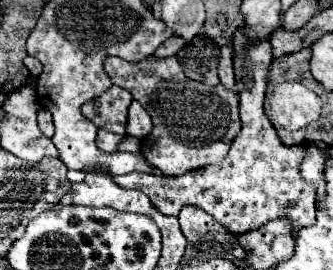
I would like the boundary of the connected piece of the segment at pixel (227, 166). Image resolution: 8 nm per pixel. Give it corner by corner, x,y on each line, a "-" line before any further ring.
239,27
233,33
233,69
235,69
235,87
237,93
241,97
241,133
235,137
235,141
231,143
231,149
227,153
227,157
217,163
217,165
209,165
209,167
201,167
195,171
187,171
179,177
165,177
165,175
145,175
145,173
127,173
121,177
113,177
113,181
119,187
125,189
139,189
143,191
151,203
157,207
157,211
161,211
163,215
171,215
177,217
181,207
185,205
195,205
199,209
203,209
205,213
209,213
219,225
223,225
227,231
241,235
253,229
259,229
263,223
275,219
275,217
289,217
293,223
293,235
297,235
297,231
301,227
313,225
315,223
315,189
307,183
303,183
301,175
299,175
299,165
301,159
305,157
305,147
297,145
297,147
285,147
271,121
267,119
267,115
263,113
263,99
265,99
265,91
267,91
267,81
269,81
269,65
273,59
273,51
271,51
271,43
265,41
257,41
253,43
247,35
245,29

